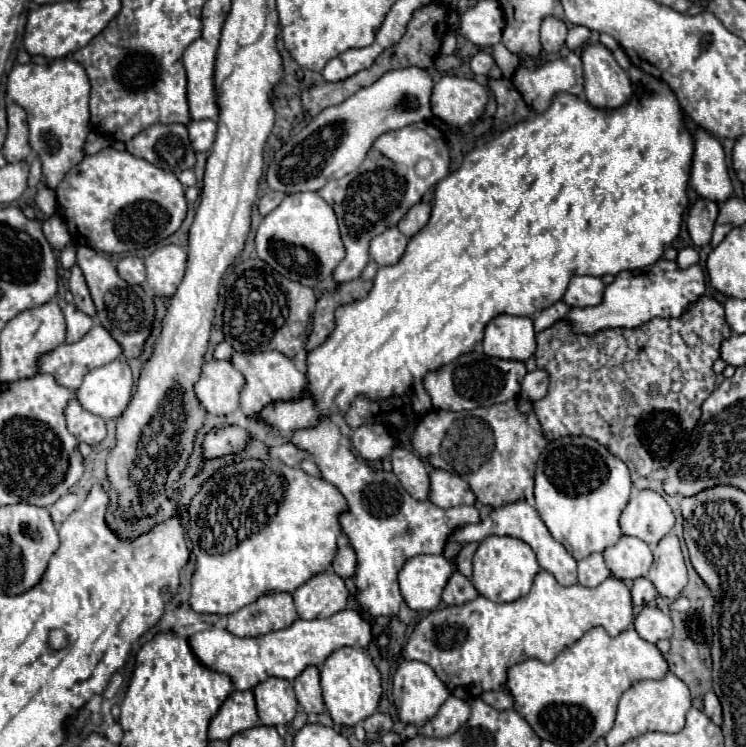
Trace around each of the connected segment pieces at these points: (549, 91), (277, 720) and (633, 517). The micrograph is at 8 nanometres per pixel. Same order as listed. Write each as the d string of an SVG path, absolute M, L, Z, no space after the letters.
M570 51L564 57L544 63L540 69L536 67L534 71L518 67L514 73L514 85L522 93L528 107L534 113L542 113L550 107L554 95L558 93L584 93L582 59L576 51Z
M270 677L268 681L258 683L254 687L254 697L262 725L268 727L288 725L296 715L298 701L292 683L286 679Z
M638 491L620 517L620 529L624 535L632 535L656 547L674 527L674 515L668 503L654 491Z

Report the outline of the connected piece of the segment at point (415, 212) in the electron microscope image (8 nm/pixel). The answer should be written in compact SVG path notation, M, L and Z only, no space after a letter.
M416 203L414 207L410 207L410 211L400 219L398 229L406 235L412 237L414 233L418 233L430 219L430 203Z

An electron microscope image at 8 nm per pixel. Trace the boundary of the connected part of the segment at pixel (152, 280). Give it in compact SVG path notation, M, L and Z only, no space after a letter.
M162 245L144 259L148 285L158 297L172 297L186 273L186 251L178 245Z

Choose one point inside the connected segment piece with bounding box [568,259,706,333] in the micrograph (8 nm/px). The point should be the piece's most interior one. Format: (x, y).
(663, 290)

